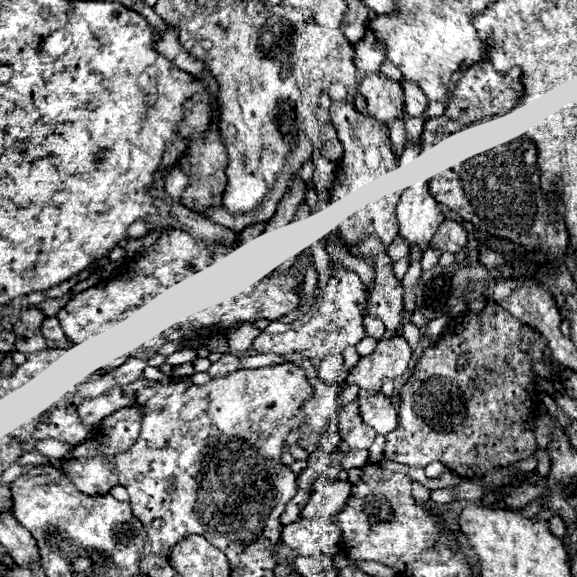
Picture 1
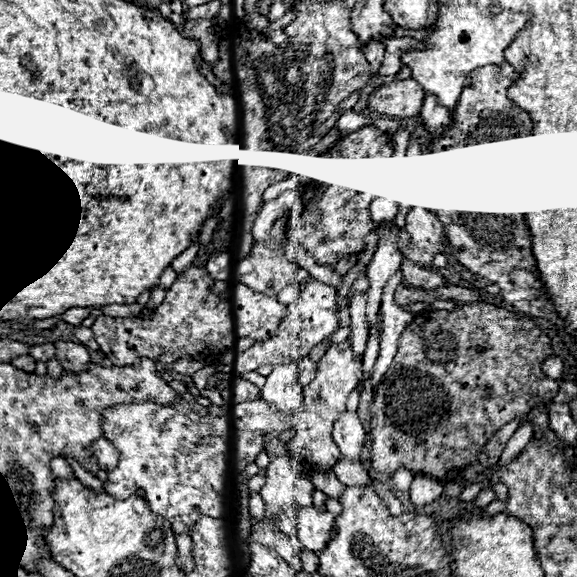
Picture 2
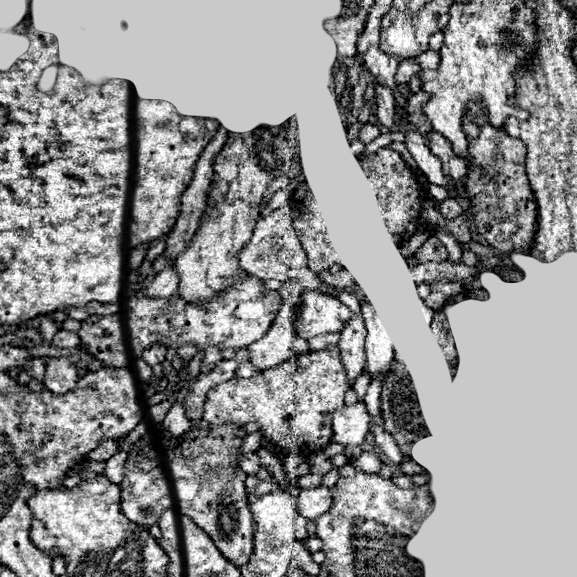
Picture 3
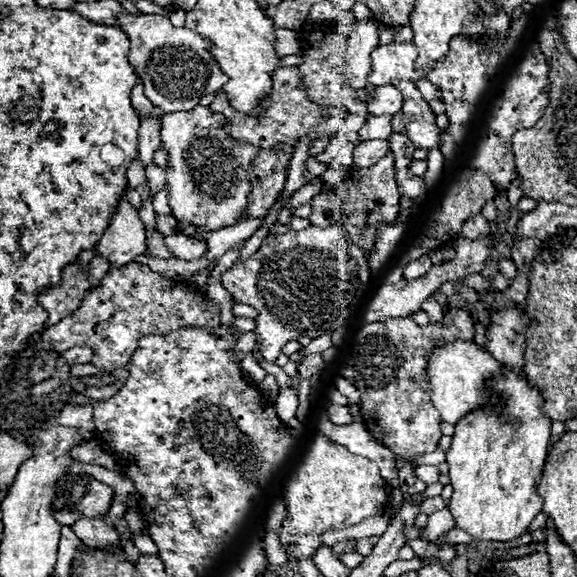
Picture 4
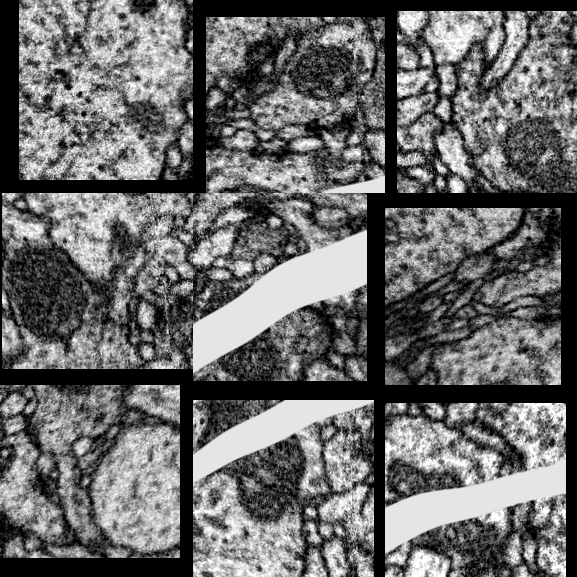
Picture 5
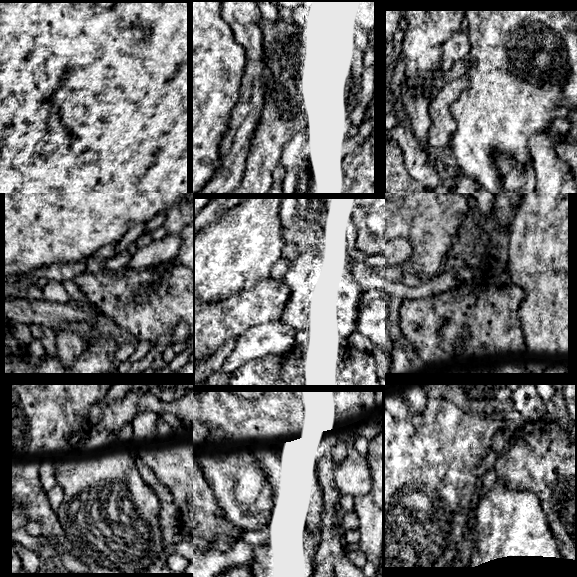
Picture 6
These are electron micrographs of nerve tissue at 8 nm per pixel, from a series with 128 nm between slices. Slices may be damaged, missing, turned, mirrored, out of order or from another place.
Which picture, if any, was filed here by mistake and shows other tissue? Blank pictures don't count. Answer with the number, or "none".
none

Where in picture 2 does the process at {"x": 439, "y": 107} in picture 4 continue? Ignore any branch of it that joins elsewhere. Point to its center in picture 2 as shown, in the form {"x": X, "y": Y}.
{"x": 437, "y": 118}

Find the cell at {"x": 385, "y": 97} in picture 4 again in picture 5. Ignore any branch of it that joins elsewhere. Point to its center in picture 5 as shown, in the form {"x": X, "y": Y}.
{"x": 407, "y": 60}

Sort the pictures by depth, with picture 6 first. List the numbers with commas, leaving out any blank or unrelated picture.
6, 3, 2, 1, 5, 4

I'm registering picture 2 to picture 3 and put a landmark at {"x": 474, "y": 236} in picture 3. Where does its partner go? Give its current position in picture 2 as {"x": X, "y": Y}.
{"x": 452, "y": 262}

